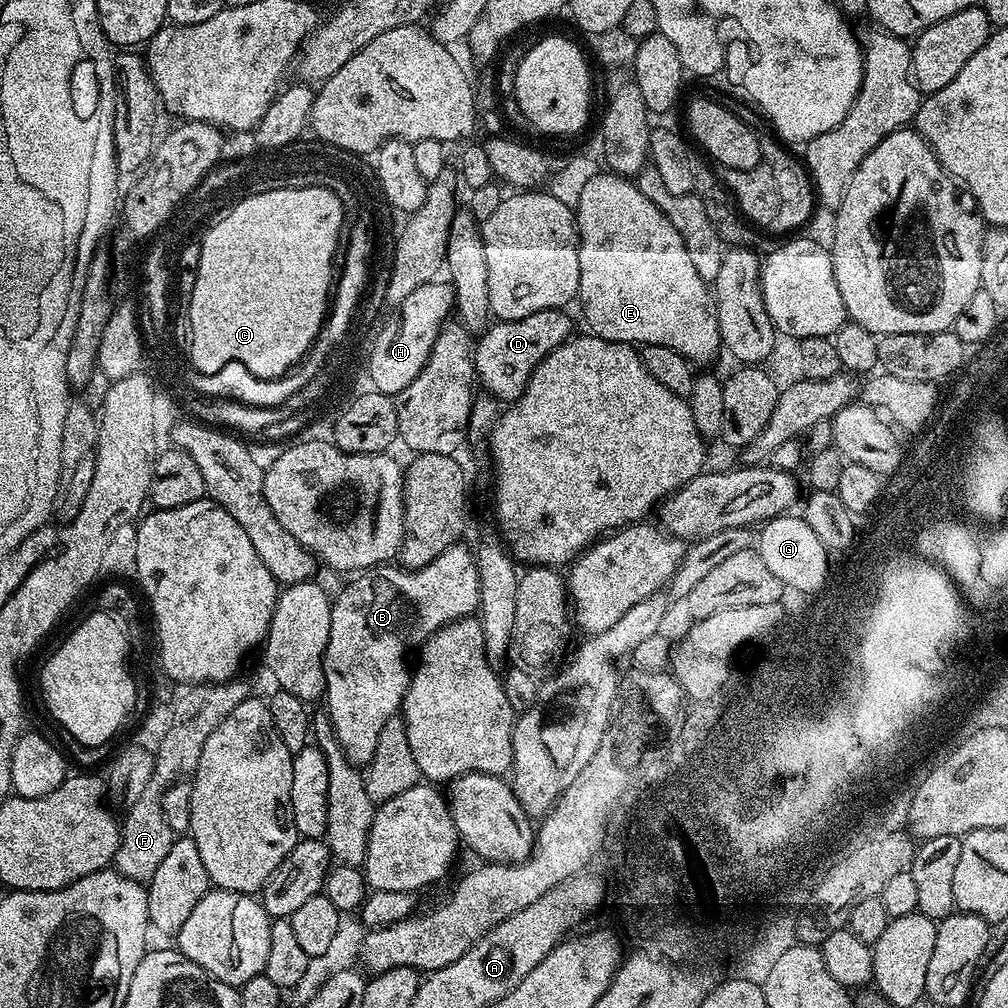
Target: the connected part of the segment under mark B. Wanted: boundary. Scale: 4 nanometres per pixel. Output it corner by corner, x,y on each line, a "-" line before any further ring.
457,542
452,547
447,548
434,562
430,562
421,568
405,570
400,566
377,566
371,570
365,570
352,580
337,596
332,600
332,613
330,614
330,638
324,651
324,696
328,700
326,715
332,723
334,734
346,754
346,758
351,764
366,766
374,758
374,750
378,747
378,734
382,734
382,726
390,722
392,716
401,711
404,703
404,695
408,689
410,679
410,660
408,655
415,653
426,641
431,638
445,624
453,624
456,620
471,617
480,607
480,583
478,582
478,570
476,569
476,558
467,547
463,548
463,543

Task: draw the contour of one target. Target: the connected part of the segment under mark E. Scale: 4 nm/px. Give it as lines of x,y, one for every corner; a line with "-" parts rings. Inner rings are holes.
607,170
597,171
596,176
586,182
574,211
576,232
580,236
578,304
584,307
584,320
592,327
589,328
591,335
633,346
670,346
670,350
678,350
678,354
696,366
722,352
713,293
690,263
682,234
674,230
670,218
640,192
629,177

